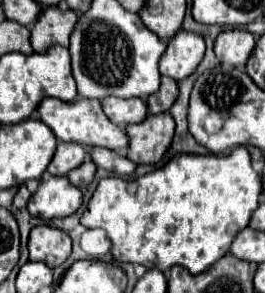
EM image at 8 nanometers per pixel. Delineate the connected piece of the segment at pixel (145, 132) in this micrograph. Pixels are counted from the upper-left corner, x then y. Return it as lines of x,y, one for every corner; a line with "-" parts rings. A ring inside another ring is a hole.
170,113
148,115
142,123
128,125
126,133
130,137
126,157
134,163
156,165
172,143
174,119

